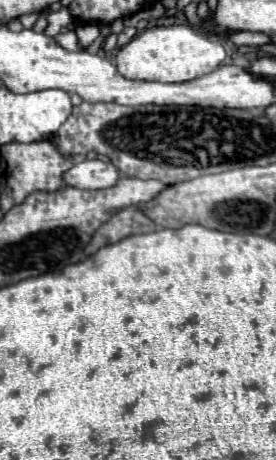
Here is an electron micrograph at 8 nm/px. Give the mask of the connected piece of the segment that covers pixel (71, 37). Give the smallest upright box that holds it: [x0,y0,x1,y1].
[56,31,84,51]

